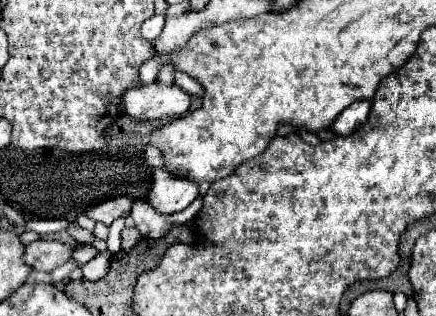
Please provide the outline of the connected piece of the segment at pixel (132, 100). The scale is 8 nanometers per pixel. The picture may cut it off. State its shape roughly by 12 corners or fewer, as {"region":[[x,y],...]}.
{"region":[[176,86],[126,90],[120,112],[138,120],[182,116],[190,96]]}

